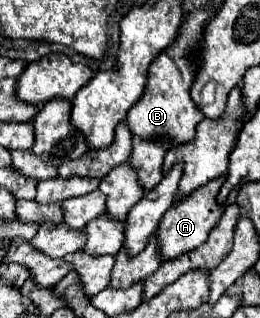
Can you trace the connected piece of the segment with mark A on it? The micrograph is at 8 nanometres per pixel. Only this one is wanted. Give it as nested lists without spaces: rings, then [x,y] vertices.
[[[226,175],[224,177],[218,177],[214,181],[208,181],[206,185],[194,189],[194,193],[186,195],[184,199],[176,199],[172,203],[172,207],[164,213],[162,221],[160,221],[160,229],[158,229],[158,241],[160,241],[160,253],[162,253],[162,259],[176,259],[196,247],[200,247],[206,239],[208,239],[208,233],[210,229],[220,221],[222,213],[224,213],[224,207],[228,207],[232,203],[232,199],[226,199],[226,205],[218,203],[218,193],[220,193],[220,187],[224,183]]]

